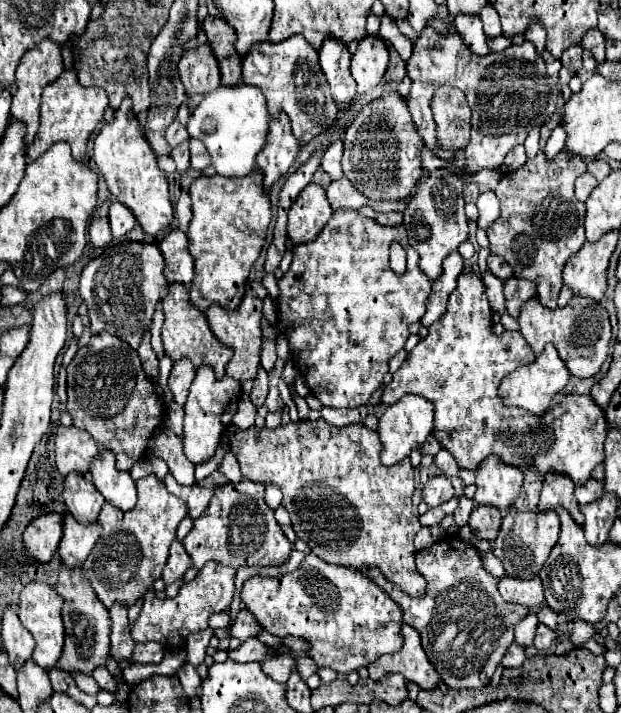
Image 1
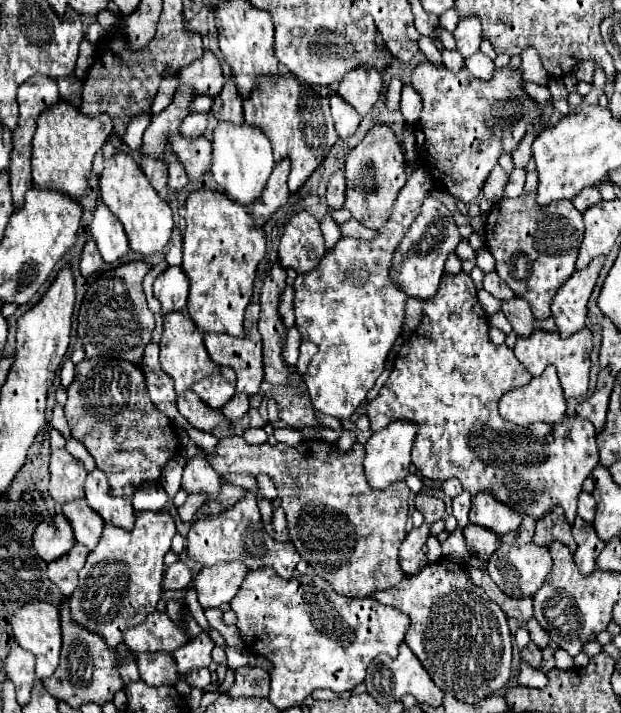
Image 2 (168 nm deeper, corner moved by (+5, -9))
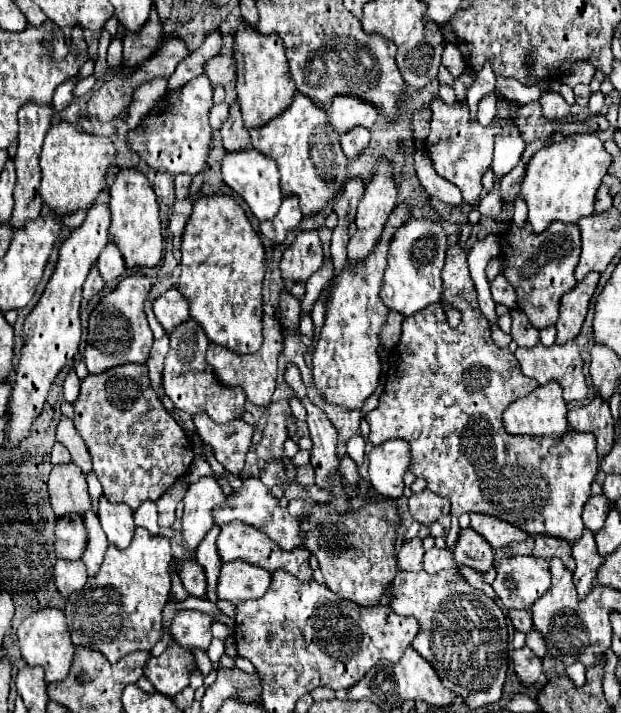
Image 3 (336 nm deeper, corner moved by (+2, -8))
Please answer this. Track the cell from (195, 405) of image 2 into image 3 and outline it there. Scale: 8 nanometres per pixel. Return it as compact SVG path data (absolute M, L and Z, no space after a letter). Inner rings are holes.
M194 416L196 430L206 446L212 448L216 460L224 466L224 470L232 476L240 476L246 454L252 446L254 428L248 426L244 420L232 420L230 424L216 424L214 420L202 416Z

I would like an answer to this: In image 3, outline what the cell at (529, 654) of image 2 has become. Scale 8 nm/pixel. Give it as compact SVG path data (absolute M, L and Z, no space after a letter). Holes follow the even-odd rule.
M520 648L512 652L512 662L514 662L514 672L520 680L522 686L534 686L538 682L538 676L542 674L542 662L534 656L530 648Z

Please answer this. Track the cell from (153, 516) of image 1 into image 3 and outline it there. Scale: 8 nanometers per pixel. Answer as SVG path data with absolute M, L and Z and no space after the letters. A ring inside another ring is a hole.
M136 528L136 534L126 550L112 548L110 544L98 576L88 580L84 590L70 596L66 602L64 616L72 644L102 652L108 662L116 664L122 656L136 650L150 650L158 640L162 640L162 610L170 598L170 562L170 540L162 536L152 538L144 528Z

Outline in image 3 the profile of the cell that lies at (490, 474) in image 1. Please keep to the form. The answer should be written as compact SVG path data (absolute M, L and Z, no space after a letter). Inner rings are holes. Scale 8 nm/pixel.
M470 516L470 528L476 530L484 540L496 550L504 548L512 542L524 542L528 538L526 532L520 528L514 528L512 524L502 524L500 520L494 520L492 516Z

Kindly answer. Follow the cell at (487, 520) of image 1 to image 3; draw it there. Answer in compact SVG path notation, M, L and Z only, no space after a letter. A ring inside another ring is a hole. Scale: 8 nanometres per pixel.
M464 528L460 532L458 542L452 548L452 556L454 556L454 562L458 568L468 566L482 574L492 568L492 560L494 560L492 548L472 528Z

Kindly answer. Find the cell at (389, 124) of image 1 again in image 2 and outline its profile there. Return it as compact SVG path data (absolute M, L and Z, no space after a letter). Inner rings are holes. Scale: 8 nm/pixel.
M375 123L367 131L363 141L351 149L345 161L345 181L347 181L345 209L349 209L351 215L365 227L379 229L389 219L397 195L407 181L405 157L399 139L387 123Z

